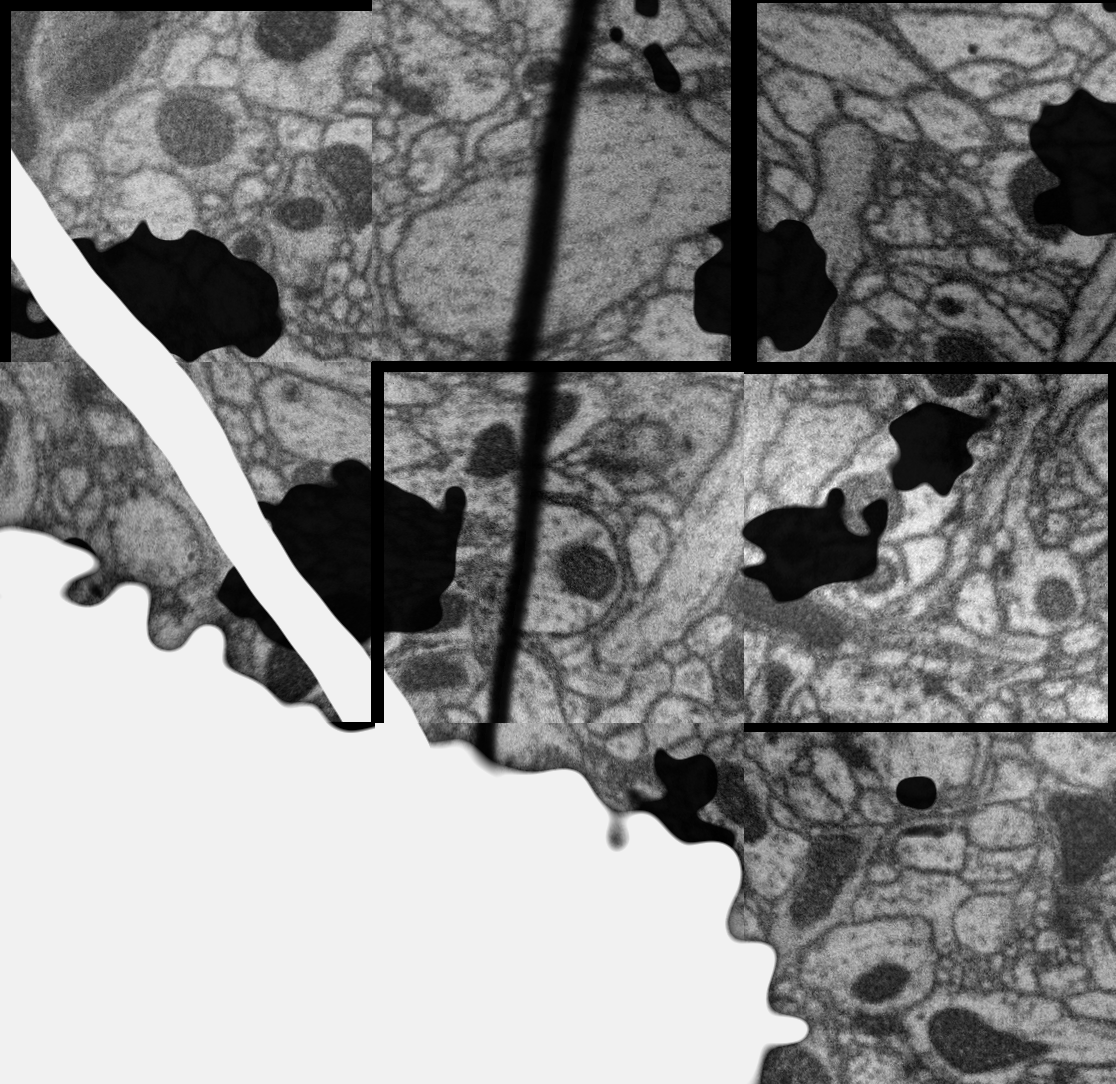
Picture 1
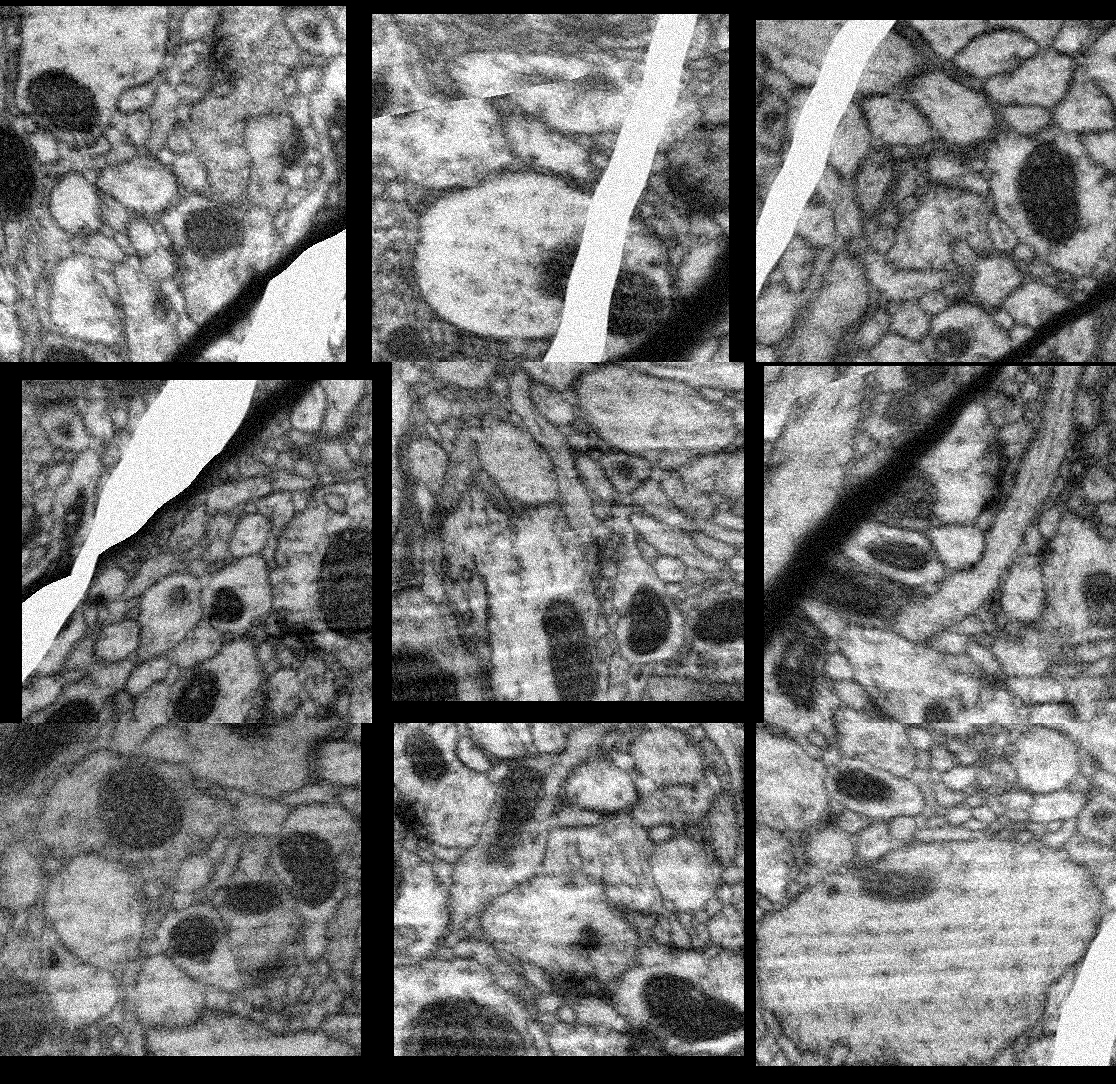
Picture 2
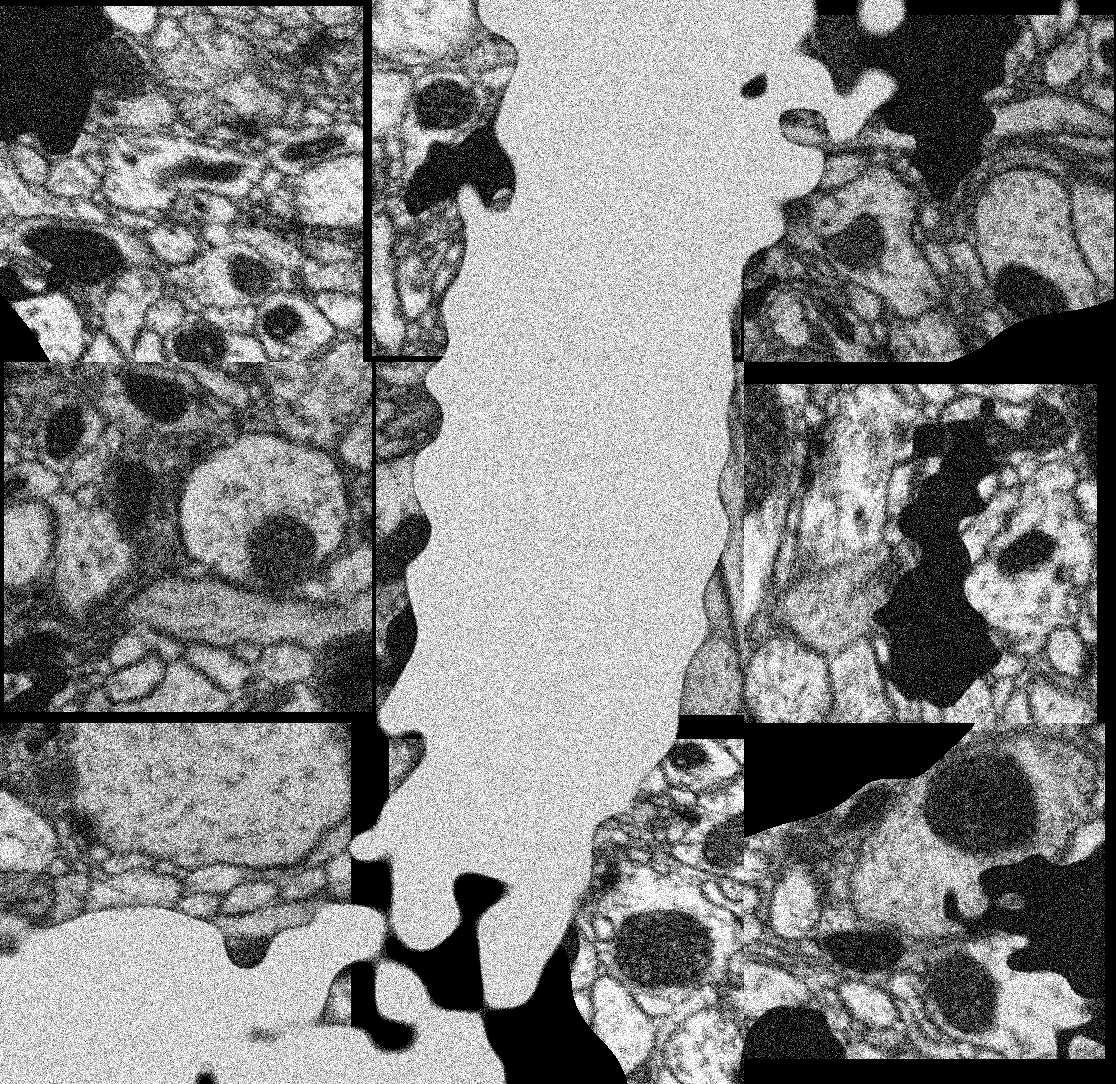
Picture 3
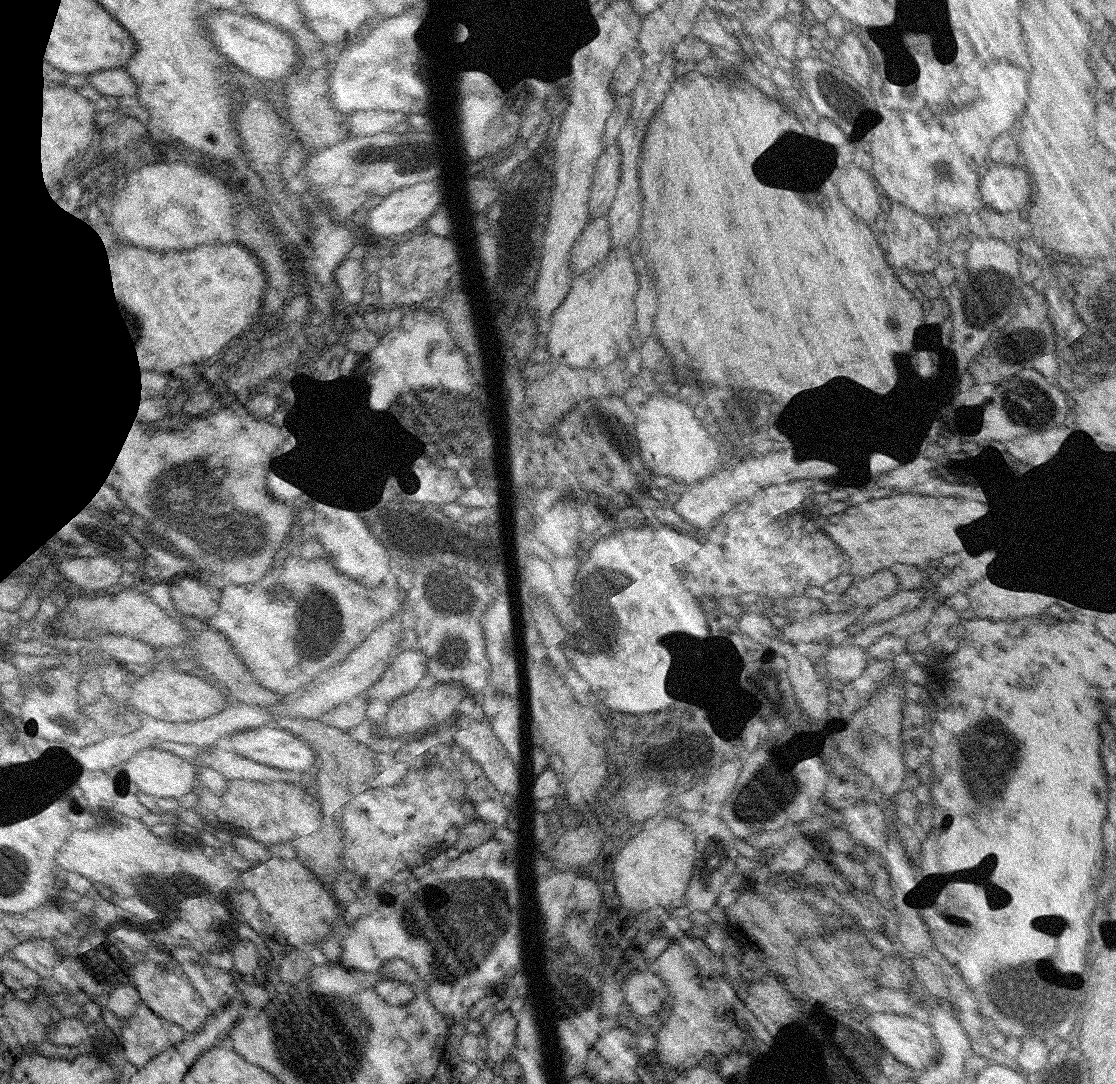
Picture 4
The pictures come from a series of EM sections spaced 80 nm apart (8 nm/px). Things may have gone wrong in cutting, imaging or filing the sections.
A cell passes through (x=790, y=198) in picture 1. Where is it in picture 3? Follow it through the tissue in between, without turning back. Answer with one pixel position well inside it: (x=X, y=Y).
(x=346, y=871)

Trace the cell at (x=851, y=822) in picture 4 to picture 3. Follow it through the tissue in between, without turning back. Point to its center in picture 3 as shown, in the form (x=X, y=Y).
(x=335, y=10)

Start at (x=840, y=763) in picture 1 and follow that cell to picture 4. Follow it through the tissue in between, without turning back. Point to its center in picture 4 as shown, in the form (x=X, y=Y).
(x=401, y=677)

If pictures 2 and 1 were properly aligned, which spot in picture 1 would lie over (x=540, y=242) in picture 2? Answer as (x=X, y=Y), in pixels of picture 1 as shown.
(x=548, y=547)

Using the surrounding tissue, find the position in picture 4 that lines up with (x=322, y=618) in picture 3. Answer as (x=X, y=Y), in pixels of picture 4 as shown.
(x=531, y=575)

